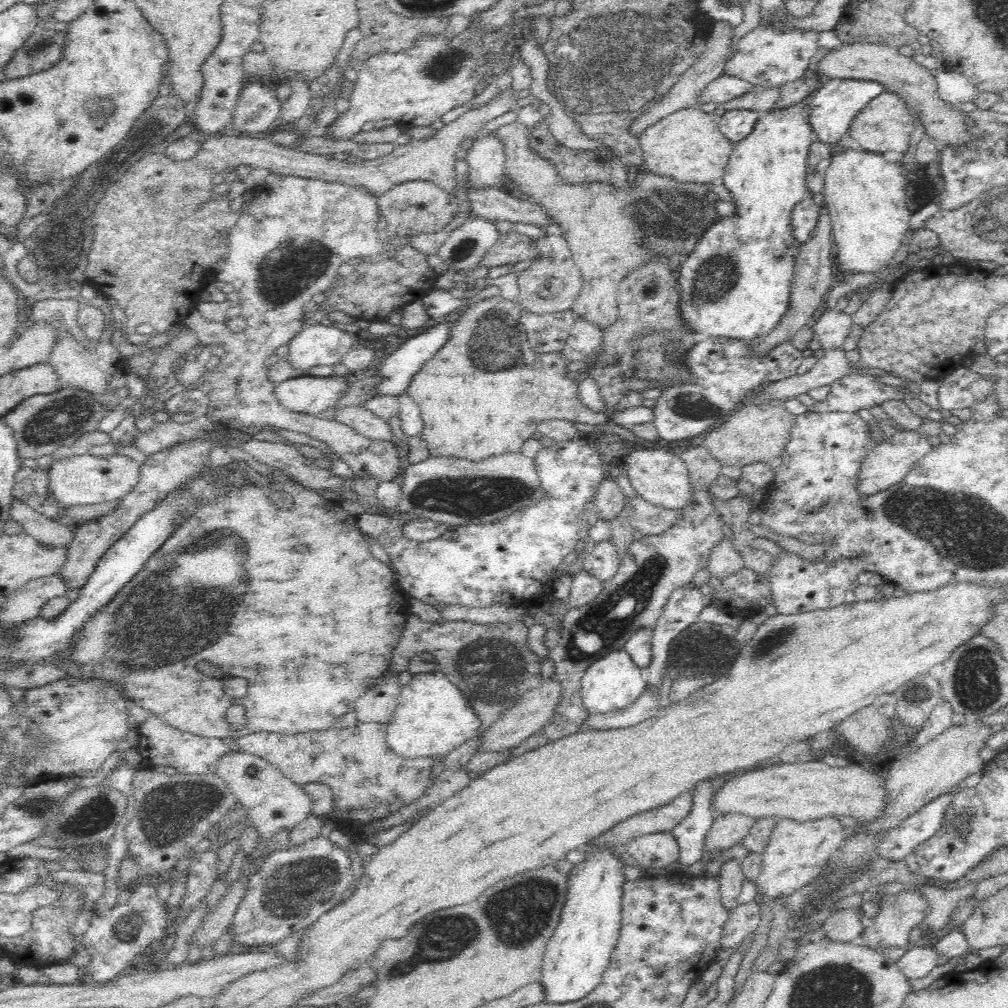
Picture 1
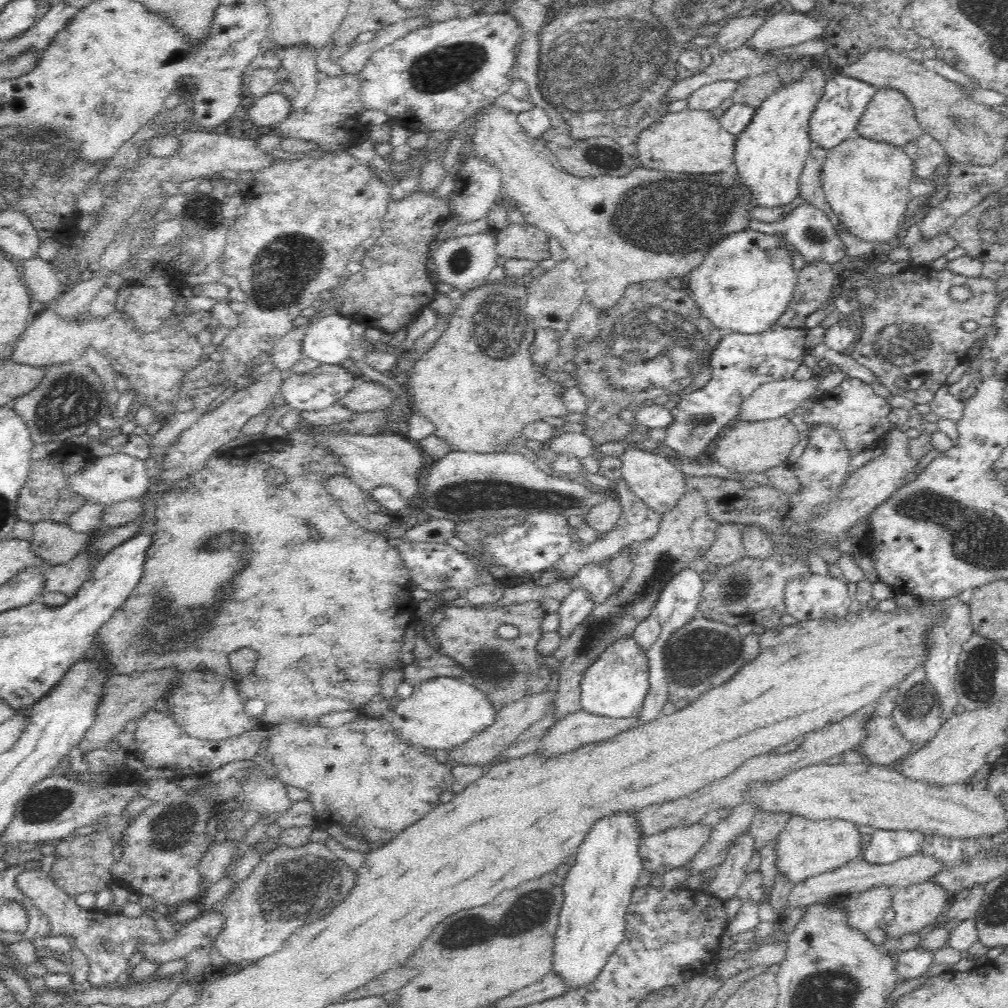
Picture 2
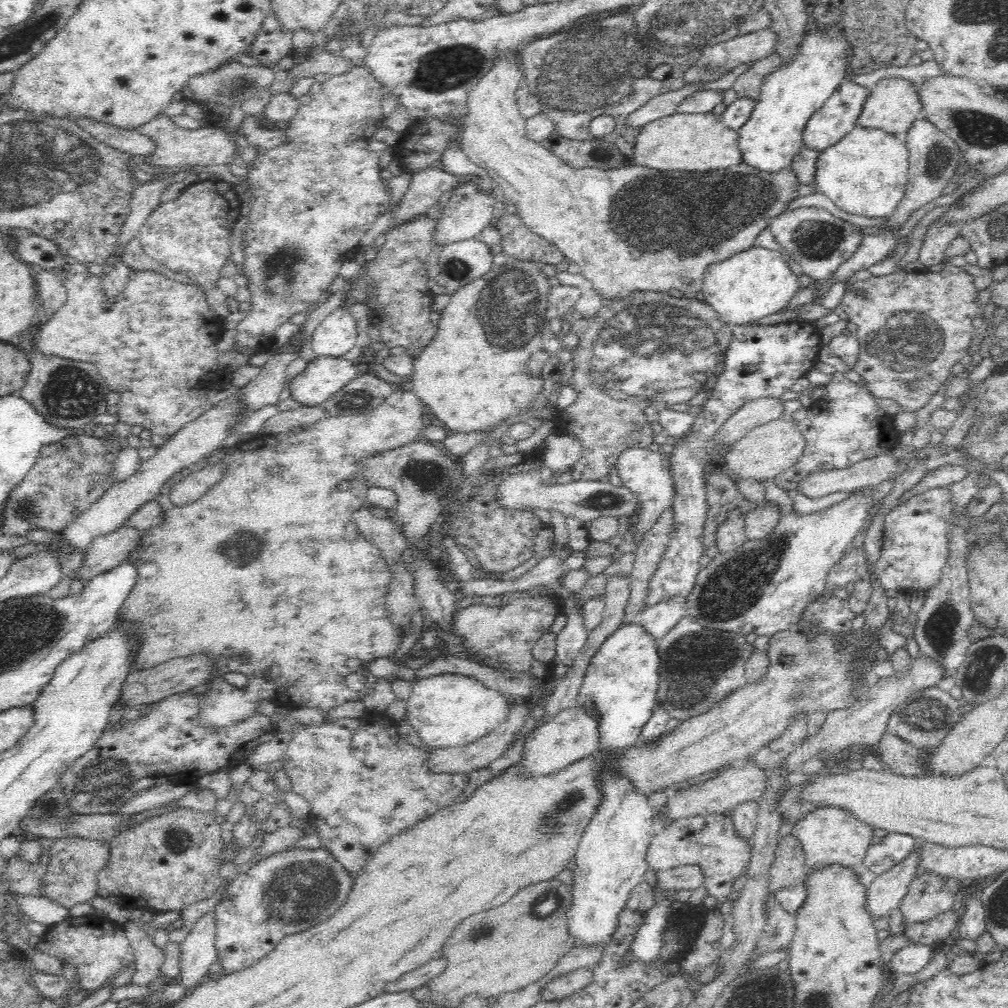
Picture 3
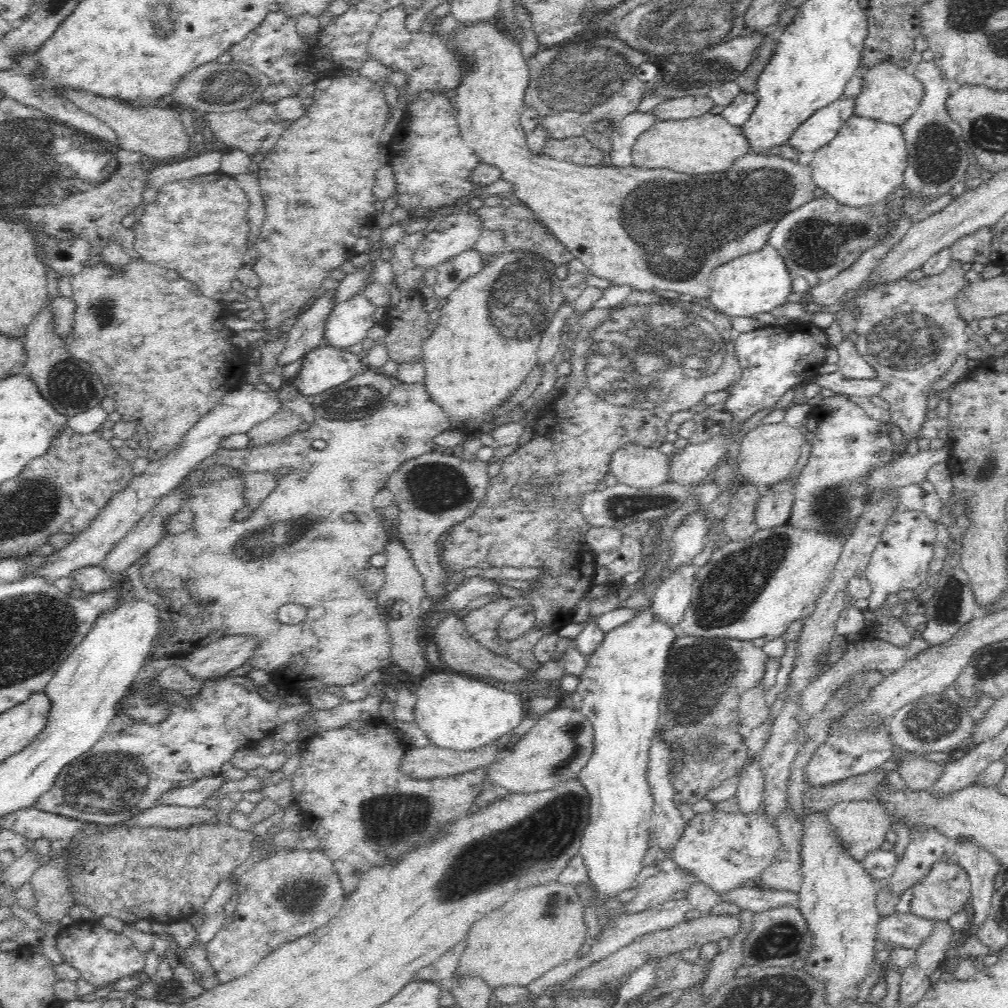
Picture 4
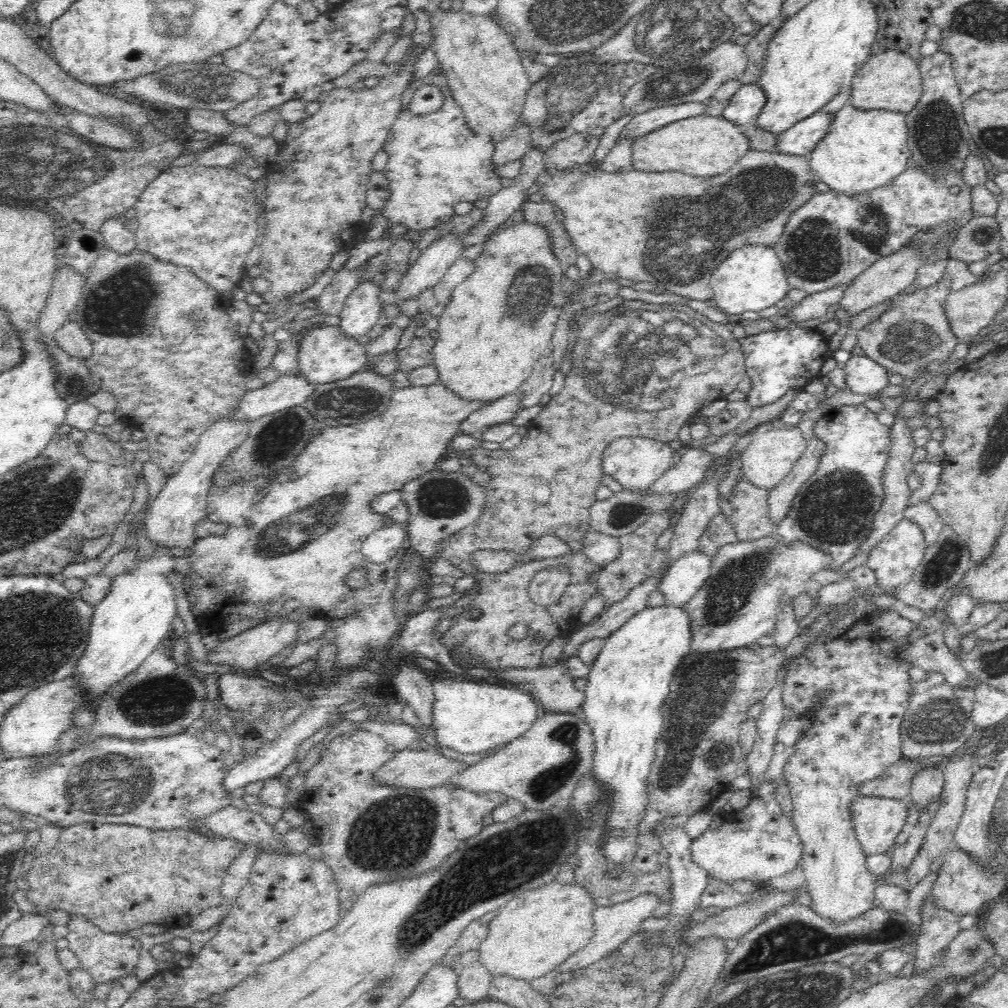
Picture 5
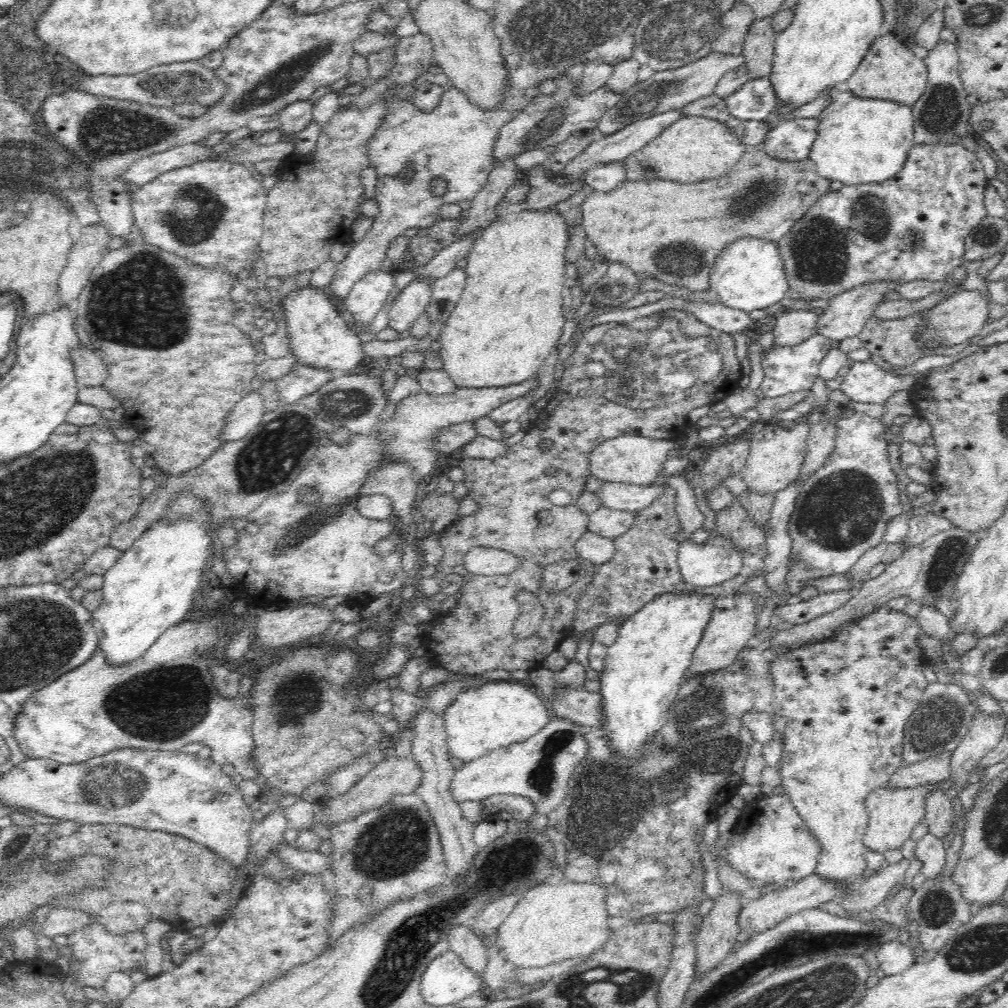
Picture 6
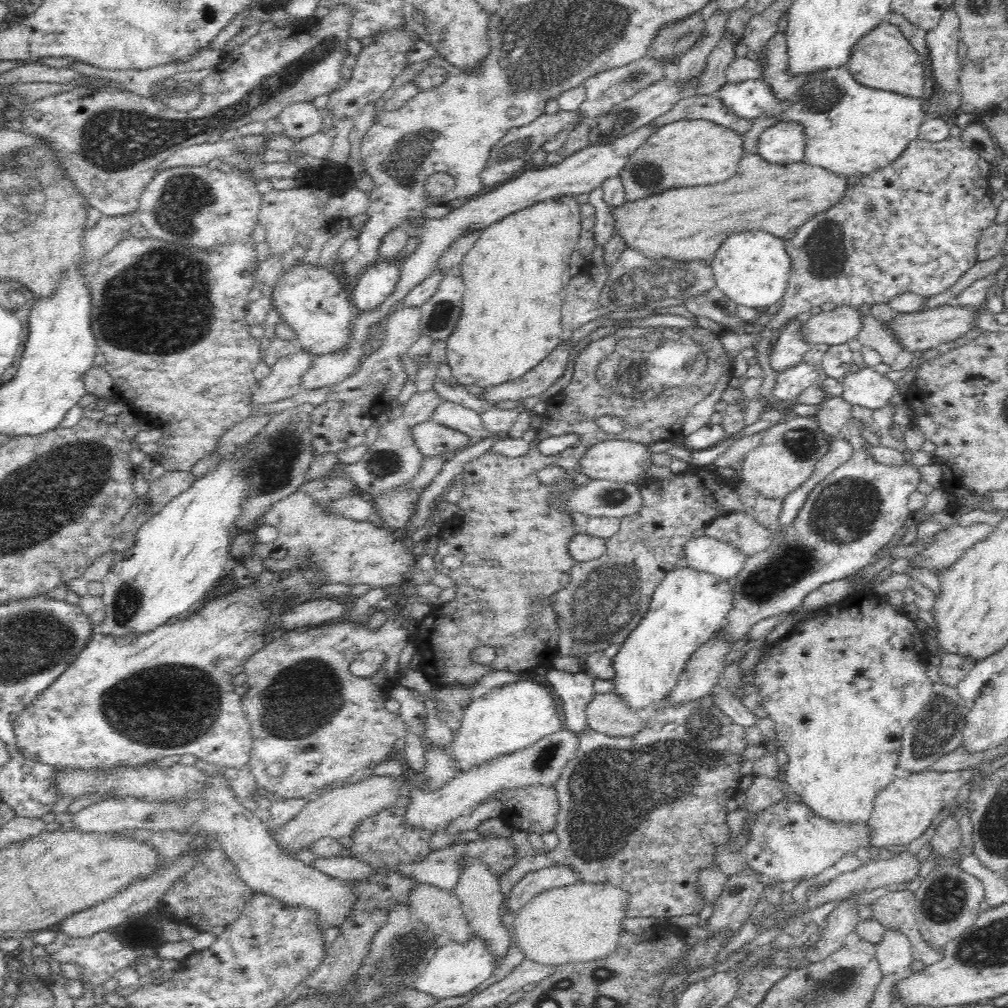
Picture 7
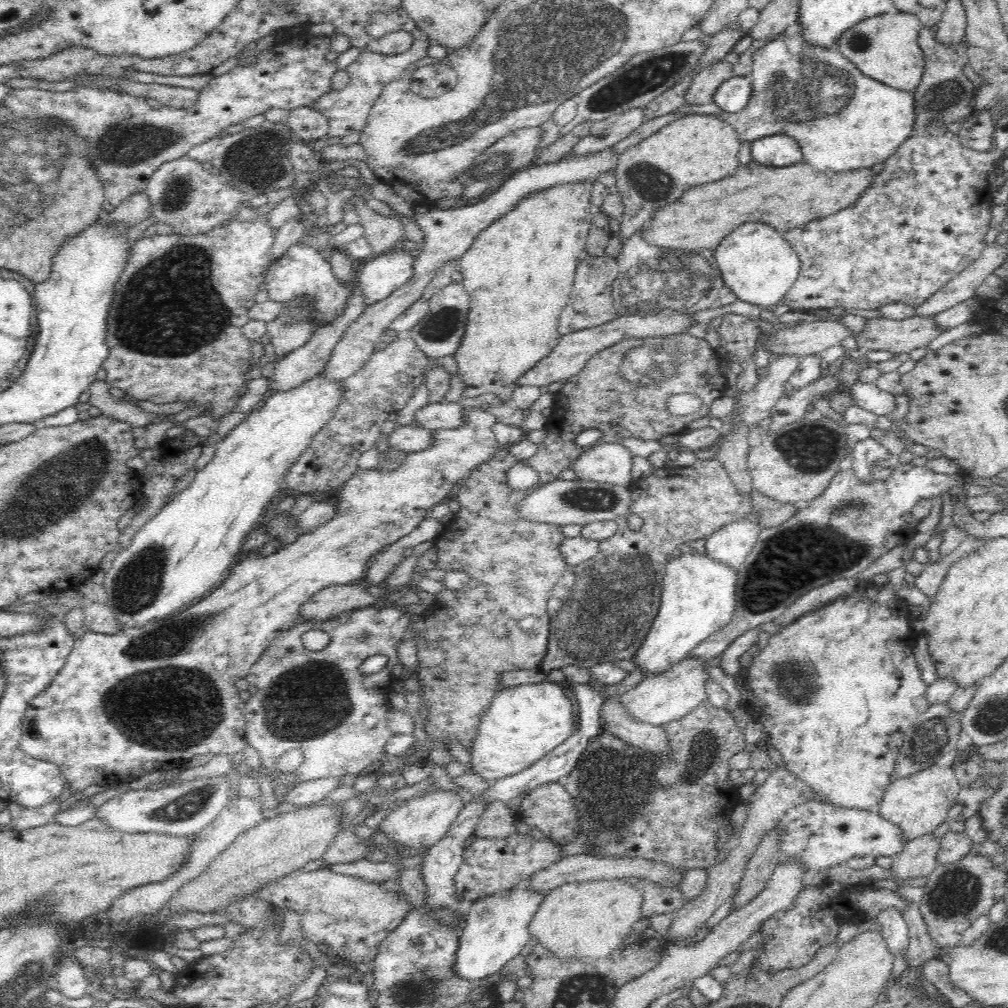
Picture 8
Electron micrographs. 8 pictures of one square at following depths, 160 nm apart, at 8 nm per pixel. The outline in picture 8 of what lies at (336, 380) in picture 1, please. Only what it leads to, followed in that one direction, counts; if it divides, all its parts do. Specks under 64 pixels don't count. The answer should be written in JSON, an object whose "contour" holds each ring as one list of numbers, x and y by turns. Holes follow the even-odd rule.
{"contour":[[307,241,294,244,282,258,269,264,265,271,263,288,267,291,269,300,274,302,284,303,305,296,311,302,314,321,318,326,335,322,344,312,348,298,352,296,352,287,342,283,334,275,327,251,316,250]]}

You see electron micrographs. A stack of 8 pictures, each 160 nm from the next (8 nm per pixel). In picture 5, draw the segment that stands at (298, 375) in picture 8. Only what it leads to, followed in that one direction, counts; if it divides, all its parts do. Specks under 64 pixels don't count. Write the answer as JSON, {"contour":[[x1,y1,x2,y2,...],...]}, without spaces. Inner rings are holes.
{"contour":[[226,416,214,422,200,435,194,454,182,464,178,474,168,477,166,484,149,506,149,511,138,518,144,523,144,534,148,540,162,546,191,548,198,538,194,525,207,516,207,494,213,485,213,478,228,456,247,439,251,422,252,420,238,420]]}

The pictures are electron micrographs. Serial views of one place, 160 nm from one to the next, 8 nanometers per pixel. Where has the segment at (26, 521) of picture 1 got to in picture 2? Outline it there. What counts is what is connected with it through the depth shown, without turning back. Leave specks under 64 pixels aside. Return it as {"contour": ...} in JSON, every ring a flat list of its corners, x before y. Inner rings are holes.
{"contour":[[36,521,33,524,30,548,34,554,44,559,45,564,56,566,82,553,91,537,91,533,79,533,72,530,67,523]]}

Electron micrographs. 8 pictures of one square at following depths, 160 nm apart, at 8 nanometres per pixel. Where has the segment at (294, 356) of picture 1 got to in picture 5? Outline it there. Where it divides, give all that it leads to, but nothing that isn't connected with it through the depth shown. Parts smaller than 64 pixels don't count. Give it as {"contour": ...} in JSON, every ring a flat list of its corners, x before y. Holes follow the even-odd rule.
{"contour":[[379,279,361,282,347,296,339,314,340,324,336,328,356,340,370,332,381,316,379,292,383,287]]}

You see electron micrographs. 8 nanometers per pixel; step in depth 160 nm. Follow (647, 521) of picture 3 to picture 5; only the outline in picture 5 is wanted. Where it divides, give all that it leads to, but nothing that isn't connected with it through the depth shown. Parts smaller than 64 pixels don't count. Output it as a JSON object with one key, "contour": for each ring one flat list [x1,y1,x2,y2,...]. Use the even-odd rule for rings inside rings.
{"contour":[[622,436,617,438,604,450,602,456,603,475,610,475,617,480,624,489,646,490,656,480,670,469,673,464,673,456,676,444,660,442,643,436]]}

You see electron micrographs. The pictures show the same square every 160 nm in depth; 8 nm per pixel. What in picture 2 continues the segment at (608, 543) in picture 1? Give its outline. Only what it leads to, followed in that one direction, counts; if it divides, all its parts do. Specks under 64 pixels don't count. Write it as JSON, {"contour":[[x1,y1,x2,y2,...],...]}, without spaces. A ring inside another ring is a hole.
{"contour":[[608,561,591,562,584,565,574,578,578,587,588,591,595,605,604,604,606,598,613,594,614,583,610,579]]}

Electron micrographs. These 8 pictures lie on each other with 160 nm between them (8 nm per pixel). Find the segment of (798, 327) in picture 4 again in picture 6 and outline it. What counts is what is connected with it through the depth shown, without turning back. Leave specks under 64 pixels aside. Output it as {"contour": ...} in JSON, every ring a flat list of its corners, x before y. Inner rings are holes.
{"contour":[[817,333,796,346,777,346,777,344,770,346,768,352,761,354,764,381,760,389,764,397,777,398,792,392,800,392,800,390,810,390,819,377,819,365,831,350,831,343,830,339]]}

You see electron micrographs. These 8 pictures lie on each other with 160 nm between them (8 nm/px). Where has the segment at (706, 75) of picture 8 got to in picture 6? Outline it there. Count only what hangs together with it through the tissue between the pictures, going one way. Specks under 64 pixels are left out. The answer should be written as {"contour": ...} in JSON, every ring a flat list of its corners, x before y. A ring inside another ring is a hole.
{"contour":[[735,1,732,8,721,15,722,34,712,42,710,52,716,51,735,55,742,53,750,24,754,20,752,8,745,1]]}

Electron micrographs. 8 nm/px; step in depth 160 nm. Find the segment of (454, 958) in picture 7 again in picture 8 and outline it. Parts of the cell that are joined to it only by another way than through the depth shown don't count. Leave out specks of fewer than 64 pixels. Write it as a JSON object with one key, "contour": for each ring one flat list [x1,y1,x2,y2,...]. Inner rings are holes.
{"contour":[[520,886,499,896,484,897,467,905,466,920,455,952,453,971,462,980,482,980,500,972,508,960,516,958,531,940,528,924,548,892,536,892]]}

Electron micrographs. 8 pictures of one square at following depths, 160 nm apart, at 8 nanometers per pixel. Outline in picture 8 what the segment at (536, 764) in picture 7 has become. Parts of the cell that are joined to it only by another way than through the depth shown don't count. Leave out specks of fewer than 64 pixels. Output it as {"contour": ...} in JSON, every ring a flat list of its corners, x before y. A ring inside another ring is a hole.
{"contour":[[442,788,427,793,426,796,416,795,404,804,388,813,378,825,380,827,378,832,382,832,387,838,401,846,418,850,430,848,442,841,465,806,456,790,443,790]]}

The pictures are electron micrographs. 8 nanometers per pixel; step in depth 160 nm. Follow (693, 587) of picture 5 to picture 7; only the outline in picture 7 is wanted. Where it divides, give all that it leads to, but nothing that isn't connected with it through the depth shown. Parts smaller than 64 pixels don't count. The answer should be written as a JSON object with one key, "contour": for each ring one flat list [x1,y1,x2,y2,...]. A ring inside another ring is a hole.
{"contour":[[702,533,689,540,683,552,683,563,688,567,726,579,738,576,747,561,747,556,735,546]]}

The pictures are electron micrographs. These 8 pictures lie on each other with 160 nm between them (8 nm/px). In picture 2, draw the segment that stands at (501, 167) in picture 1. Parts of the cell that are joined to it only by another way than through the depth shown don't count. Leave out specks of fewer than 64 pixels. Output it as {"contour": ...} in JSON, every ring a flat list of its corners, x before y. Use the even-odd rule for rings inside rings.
{"contour":[[467,156,457,174,458,186,448,196,451,217,459,222,469,223,488,216,492,206,503,198,501,171,492,163,482,161,480,157]]}

